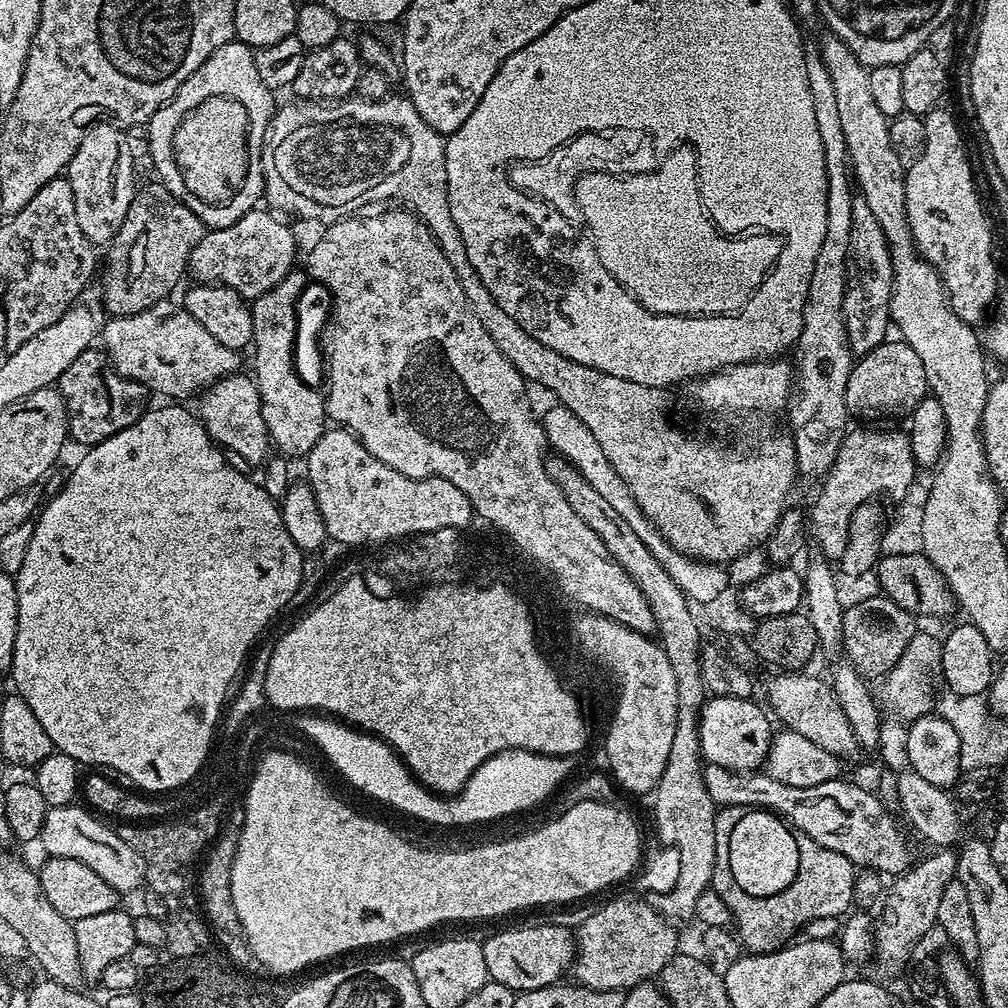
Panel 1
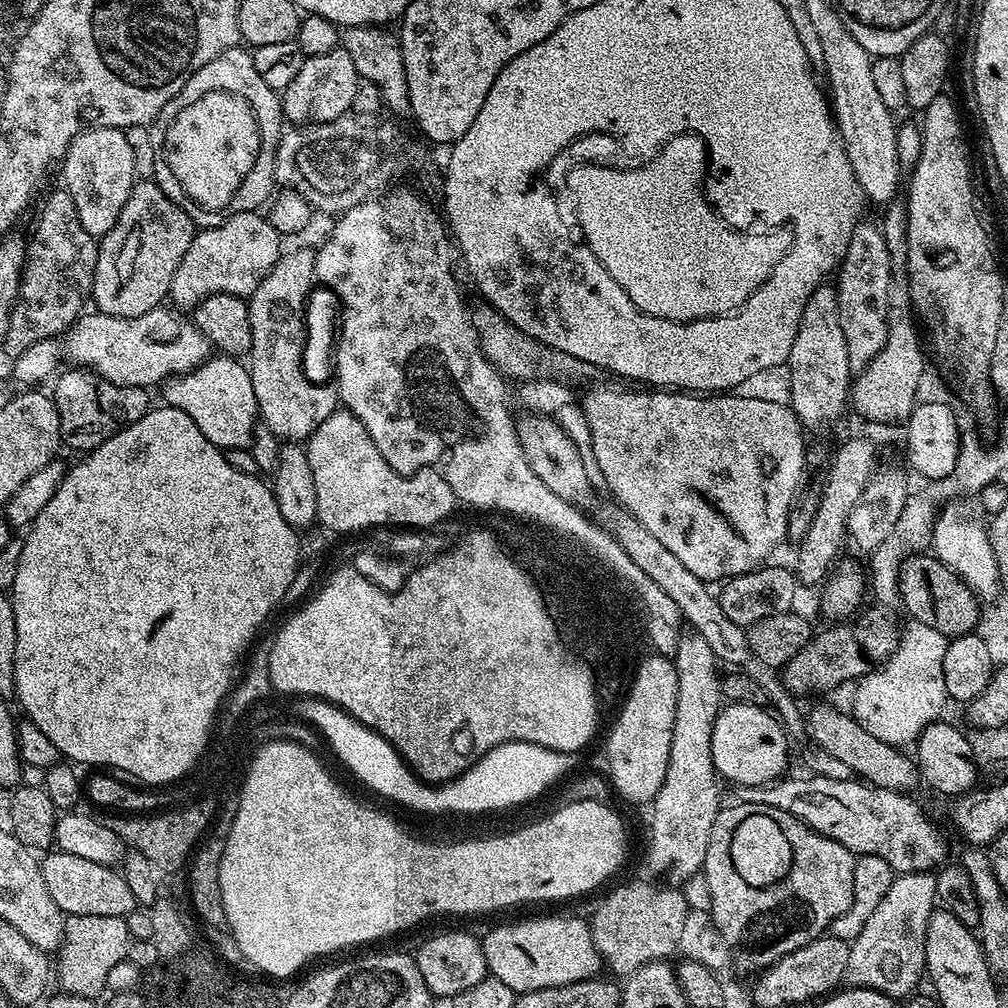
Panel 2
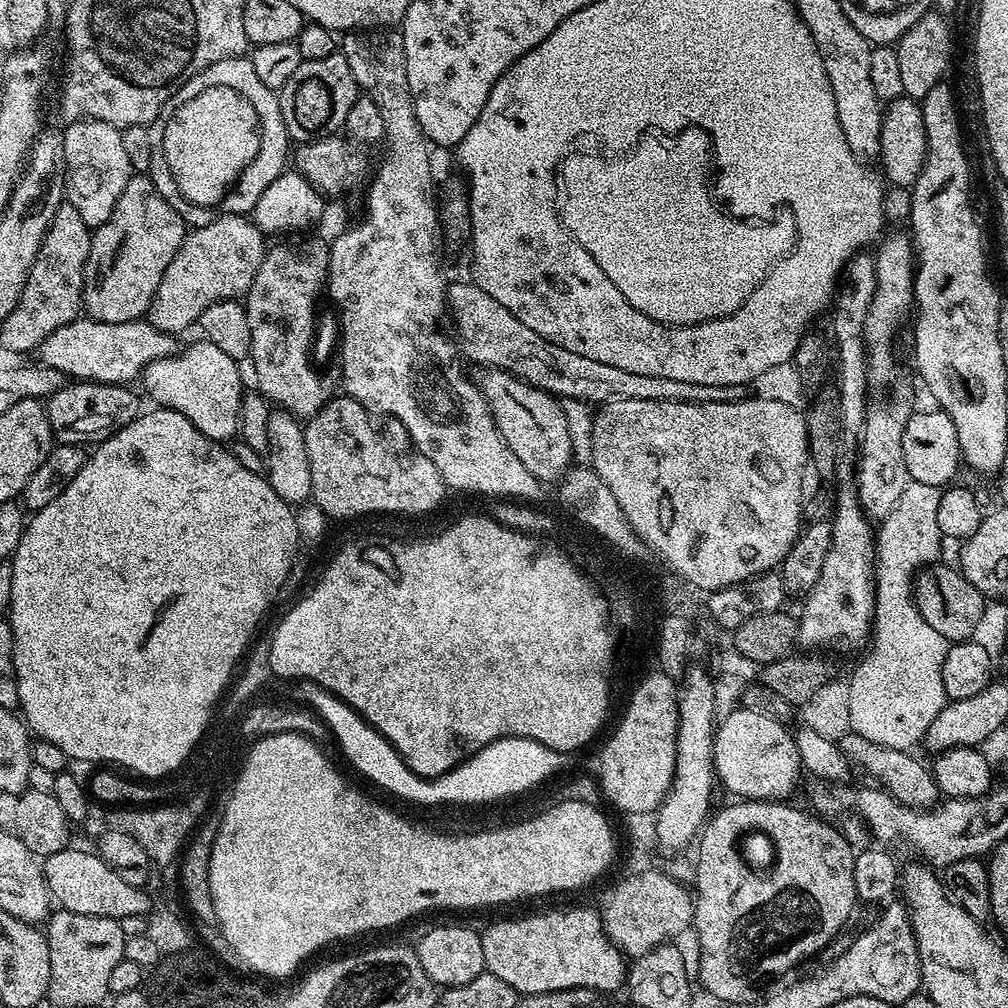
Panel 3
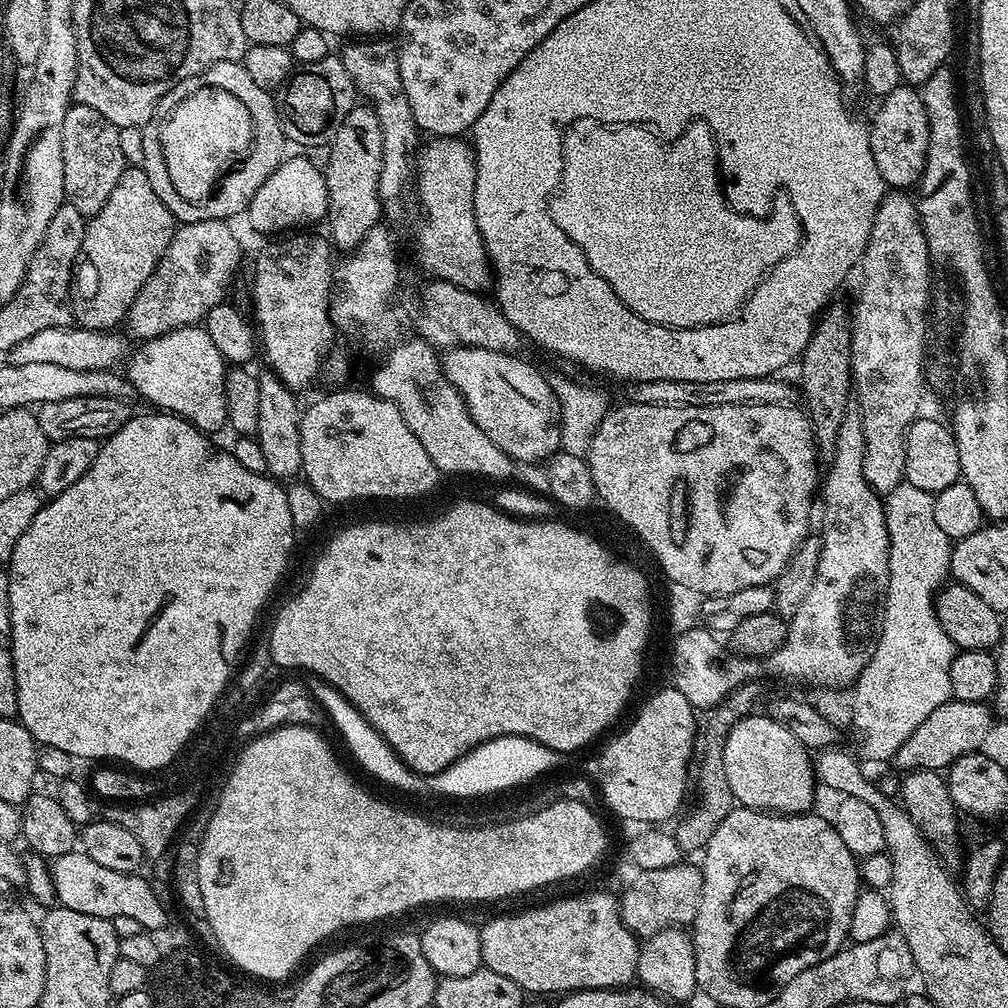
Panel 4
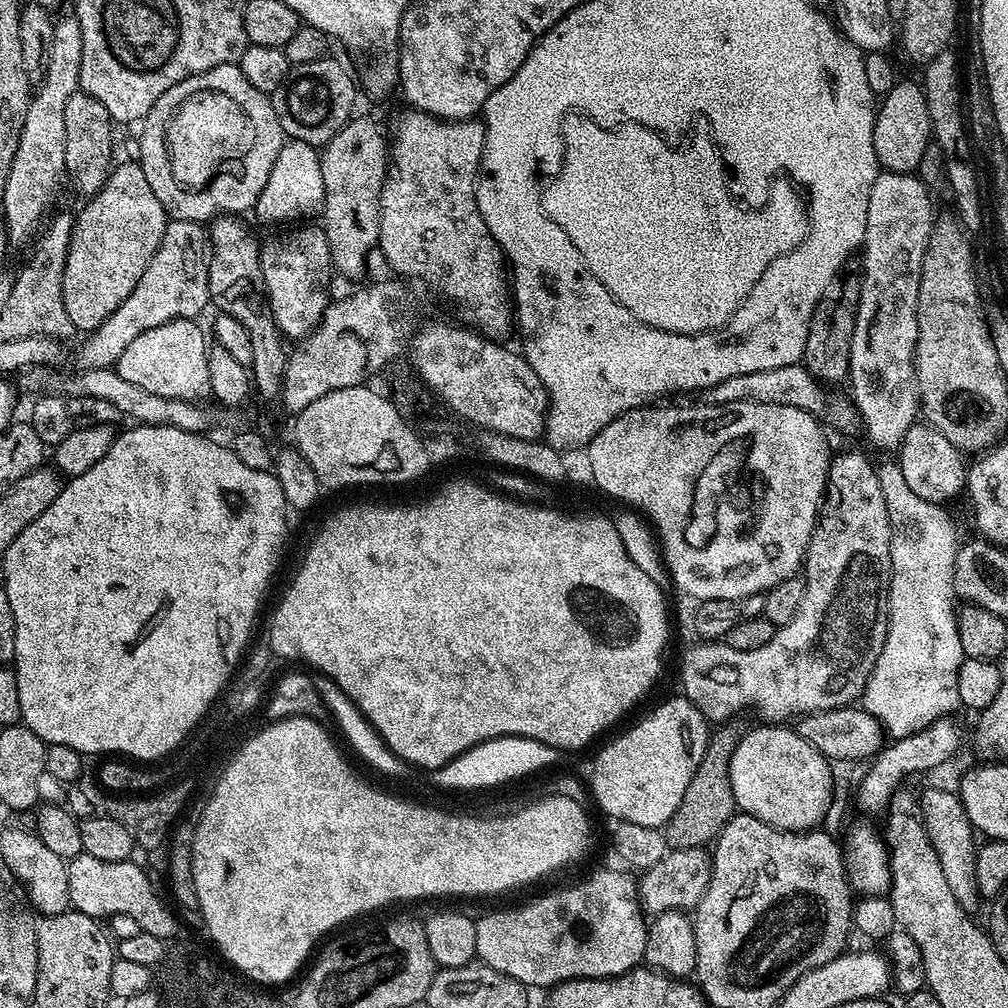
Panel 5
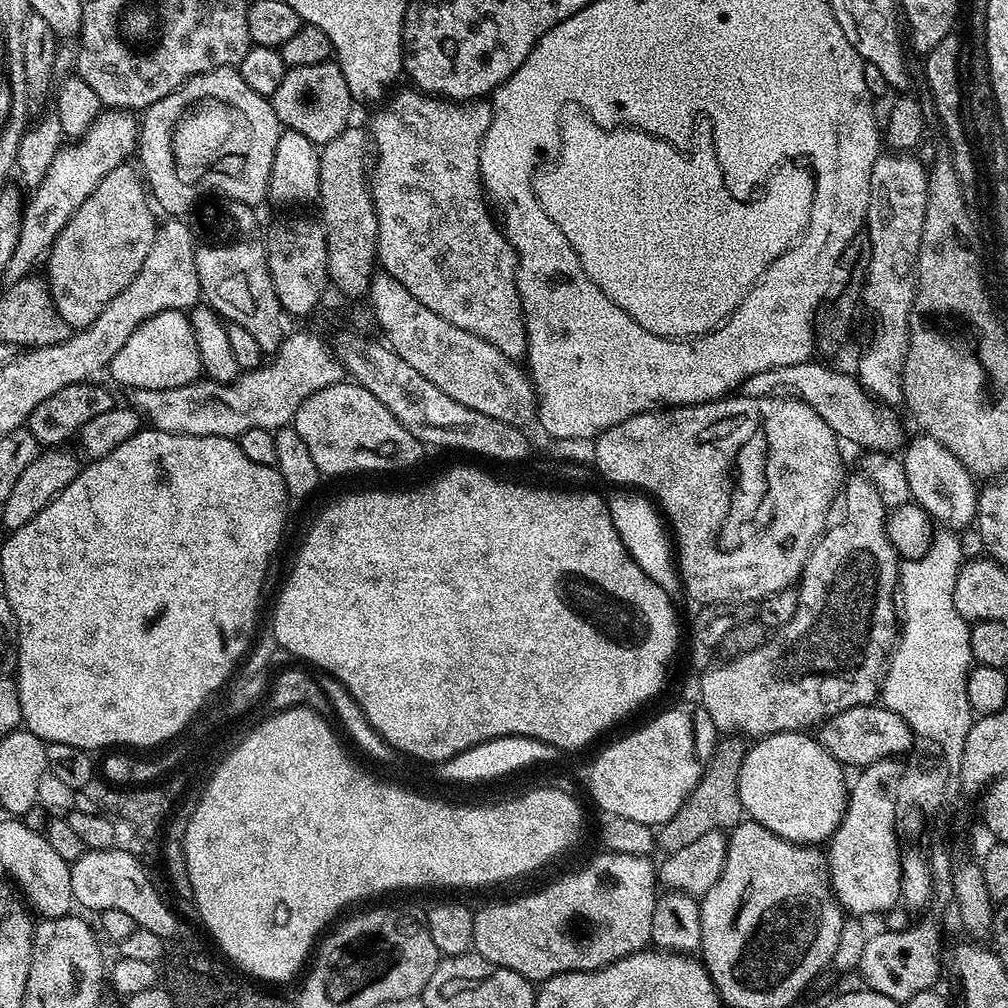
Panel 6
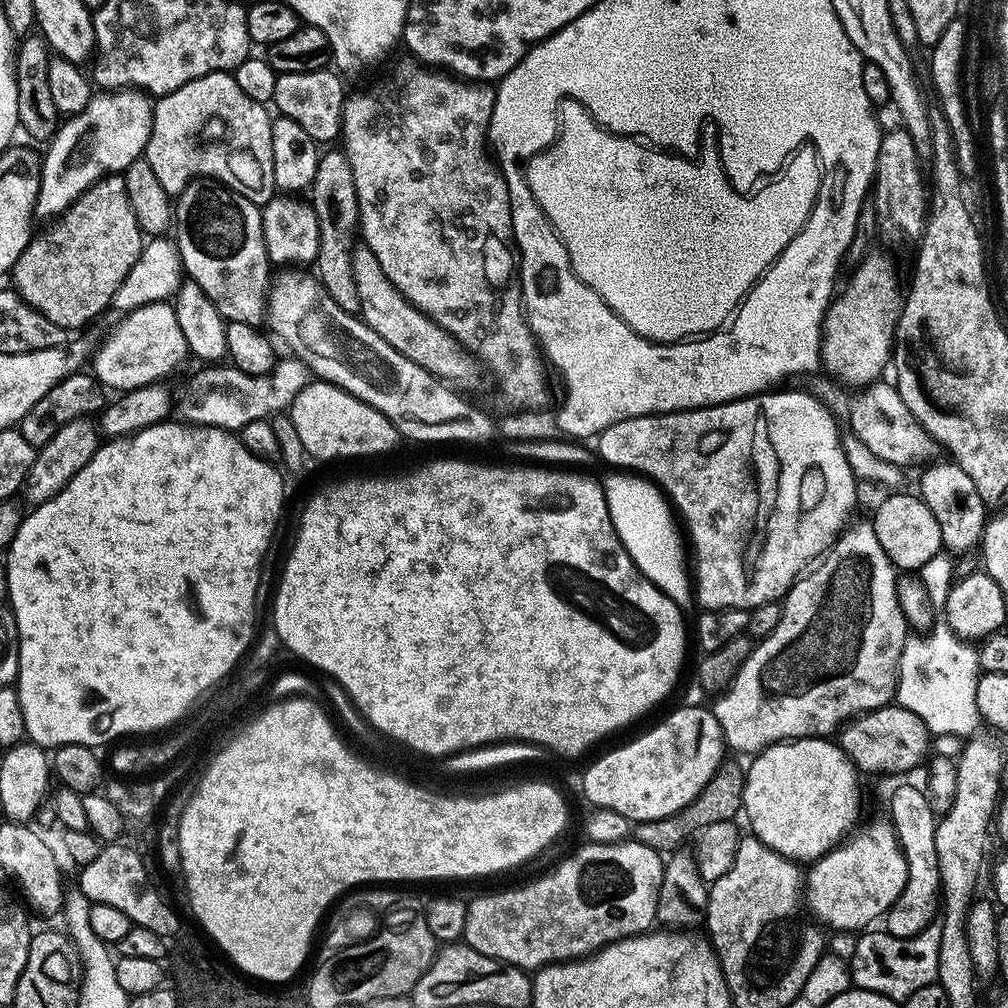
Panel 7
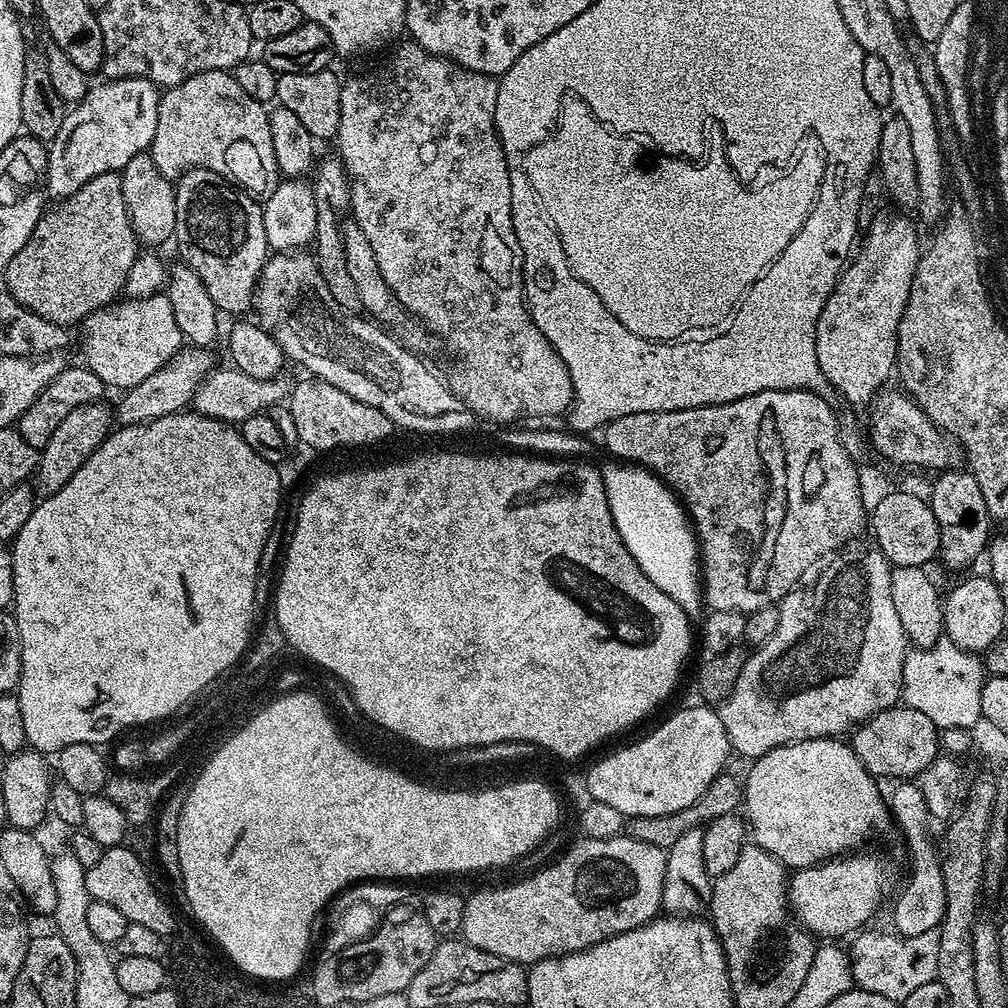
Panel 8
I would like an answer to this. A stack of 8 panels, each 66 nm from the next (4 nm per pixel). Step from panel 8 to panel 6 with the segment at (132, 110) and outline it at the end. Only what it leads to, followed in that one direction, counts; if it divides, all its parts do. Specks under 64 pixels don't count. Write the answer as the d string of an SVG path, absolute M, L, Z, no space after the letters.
M123 108L101 110L98 118L87 128L83 136L67 146L61 147L54 158L50 170L46 170L46 178L34 189L36 196L24 205L24 217L20 223L18 246L14 246L14 254L10 254L10 262L6 262L6 270L2 274L5 285L18 282L23 276L33 275L36 263L43 261L52 248L58 234L70 222L70 218L90 198L92 191L122 163L129 159L128 155L138 148L138 120L131 111Z

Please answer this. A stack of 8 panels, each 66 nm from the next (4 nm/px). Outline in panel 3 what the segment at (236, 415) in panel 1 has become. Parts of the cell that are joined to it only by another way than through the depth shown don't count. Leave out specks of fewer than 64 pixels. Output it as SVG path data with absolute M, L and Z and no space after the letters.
M196 338L189 348L183 348L171 356L150 362L150 366L144 368L143 395L148 395L153 405L172 408L190 418L206 438L217 442L231 441L240 430L240 403L246 393L246 387L240 381L241 365L230 358L230 354L218 350L218 346L203 338Z

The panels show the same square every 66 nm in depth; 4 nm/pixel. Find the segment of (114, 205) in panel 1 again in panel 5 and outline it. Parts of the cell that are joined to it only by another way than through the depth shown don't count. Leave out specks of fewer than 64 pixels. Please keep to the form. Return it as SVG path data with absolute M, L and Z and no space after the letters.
M78 90L66 101L66 158L64 159L64 170L67 179L72 179L72 184L78 191L84 195L84 198L95 196L98 190L102 190L102 186L108 181L108 173L114 167L114 159L112 160L112 127L114 121L112 115L106 110L106 106L102 106L102 102L98 102L98 98L94 98L89 92Z

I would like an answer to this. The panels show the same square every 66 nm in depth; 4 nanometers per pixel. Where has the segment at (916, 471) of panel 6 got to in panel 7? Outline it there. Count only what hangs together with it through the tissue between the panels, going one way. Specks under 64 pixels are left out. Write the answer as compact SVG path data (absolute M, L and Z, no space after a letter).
M951 462L930 465L920 476L918 495L938 520L941 542L949 553L957 554L979 545L986 523L986 505L966 470Z

